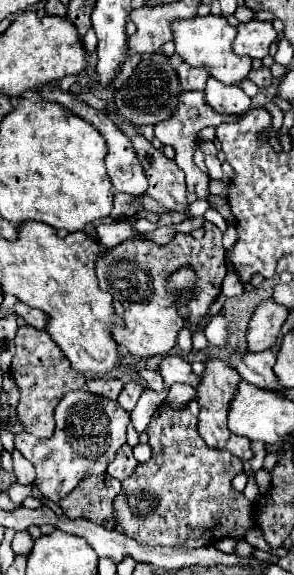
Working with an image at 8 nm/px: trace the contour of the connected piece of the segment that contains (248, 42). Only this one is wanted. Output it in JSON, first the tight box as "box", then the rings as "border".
{"box":[233,20,277,60],"border":[[[251,20],[251,22],[239,24],[237,30],[239,32],[233,40],[233,50],[239,56],[249,56],[249,58],[263,60],[269,54],[269,46],[277,38],[277,32],[271,22]]]}

